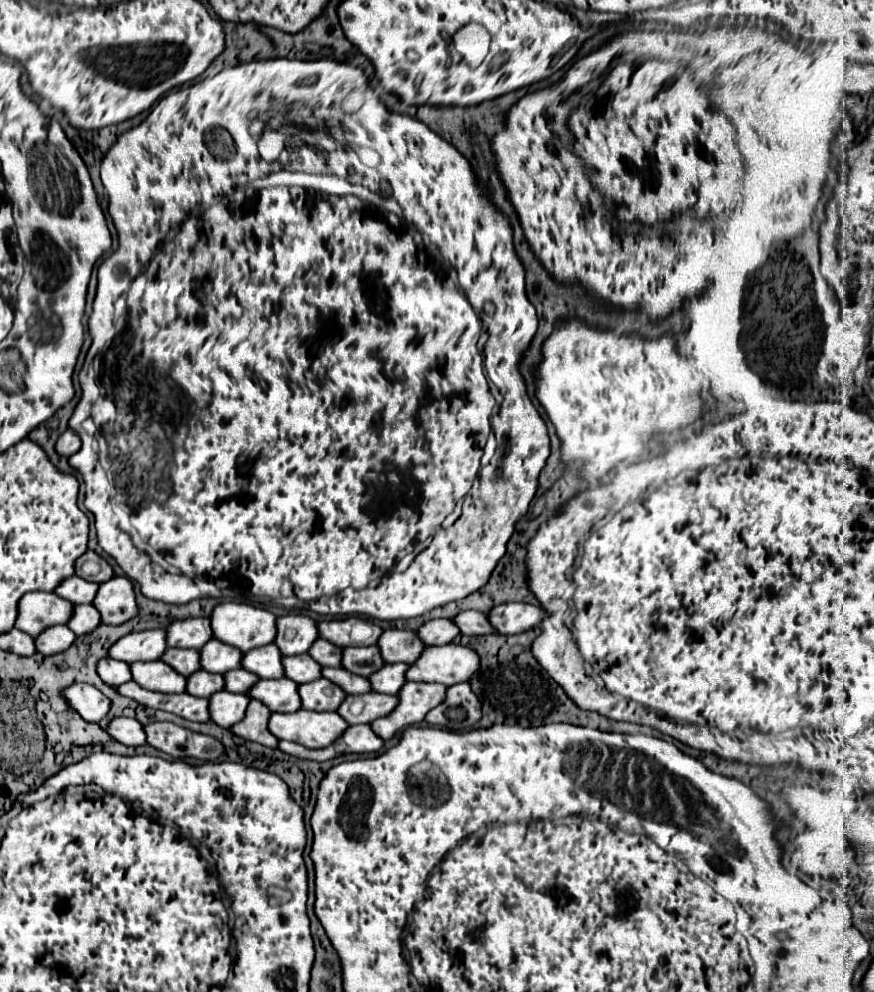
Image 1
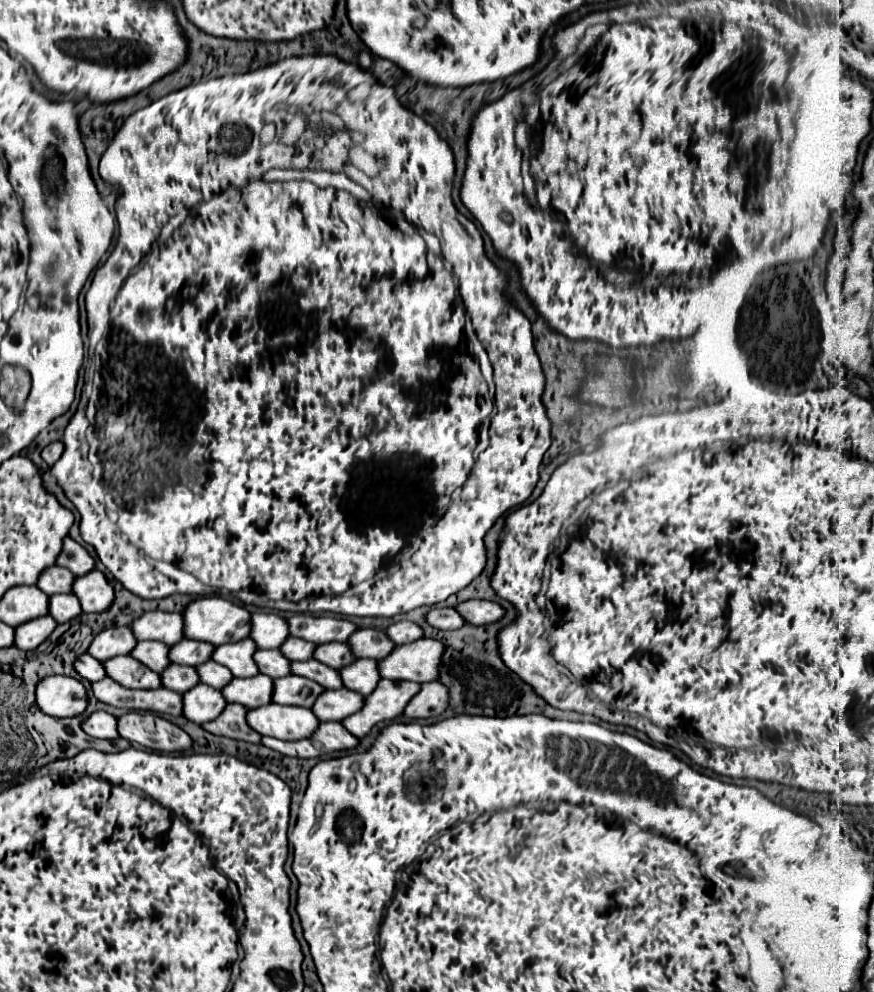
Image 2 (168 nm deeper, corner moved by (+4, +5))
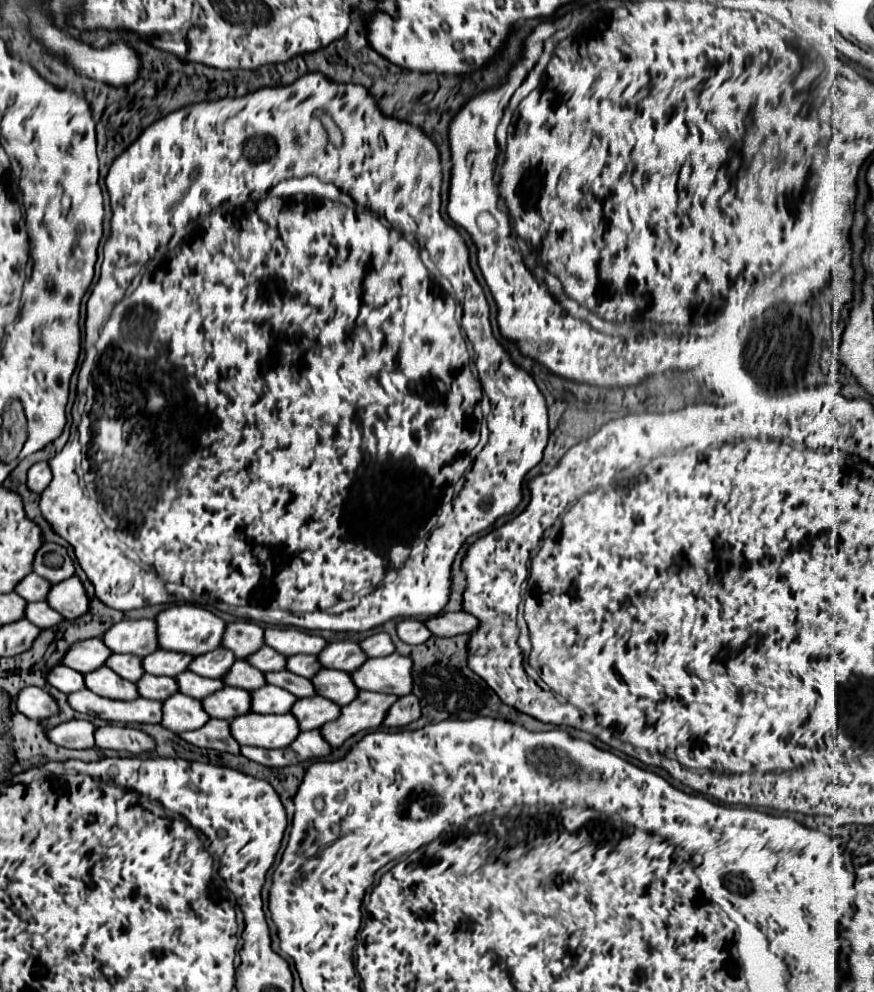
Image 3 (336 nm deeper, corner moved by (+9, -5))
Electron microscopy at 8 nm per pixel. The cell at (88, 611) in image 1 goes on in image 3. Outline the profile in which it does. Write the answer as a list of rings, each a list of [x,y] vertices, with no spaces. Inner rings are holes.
[[[31,602],[25,610],[25,618],[31,620],[35,626],[39,626],[41,630],[45,628],[53,628],[57,624],[61,624],[65,618],[53,610],[47,602]]]

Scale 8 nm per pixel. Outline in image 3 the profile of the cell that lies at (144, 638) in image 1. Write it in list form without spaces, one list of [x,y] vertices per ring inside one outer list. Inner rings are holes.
[[[89,638],[89,640],[77,642],[77,646],[71,646],[69,654],[65,654],[65,662],[61,664],[87,674],[103,666],[111,654],[113,652],[105,646],[101,638]]]

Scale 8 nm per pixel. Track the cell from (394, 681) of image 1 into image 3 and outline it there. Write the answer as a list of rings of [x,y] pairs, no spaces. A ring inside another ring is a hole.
[[[325,668],[325,670],[321,670],[321,674],[317,674],[313,678],[313,684],[317,686],[317,694],[333,700],[339,706],[353,702],[359,694],[359,688],[355,686],[351,674],[347,674],[343,670],[327,670]]]

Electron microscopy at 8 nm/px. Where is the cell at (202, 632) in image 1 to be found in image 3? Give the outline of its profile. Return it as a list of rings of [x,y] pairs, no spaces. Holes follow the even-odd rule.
[[[125,620],[109,628],[103,636],[103,642],[121,654],[147,656],[159,650],[157,640],[157,622],[155,620]]]

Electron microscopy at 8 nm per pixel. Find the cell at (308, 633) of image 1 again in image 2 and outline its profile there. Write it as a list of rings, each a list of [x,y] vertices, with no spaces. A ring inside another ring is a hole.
[[[258,612],[250,618],[250,638],[260,646],[278,646],[288,638],[288,624],[278,614]]]

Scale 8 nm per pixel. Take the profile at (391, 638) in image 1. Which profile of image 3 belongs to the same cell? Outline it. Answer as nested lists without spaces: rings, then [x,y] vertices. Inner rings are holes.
[[[331,642],[321,654],[321,664],[345,672],[355,672],[367,660],[367,654],[357,642]]]

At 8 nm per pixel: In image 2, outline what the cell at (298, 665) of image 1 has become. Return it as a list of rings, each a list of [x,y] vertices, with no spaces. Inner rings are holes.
[[[258,650],[254,660],[258,660],[258,672],[270,676],[272,680],[290,674],[290,660],[286,660],[280,650]]]

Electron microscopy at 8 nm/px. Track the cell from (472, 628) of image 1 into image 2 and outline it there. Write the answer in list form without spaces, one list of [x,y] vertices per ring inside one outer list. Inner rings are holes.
[[[432,608],[424,618],[430,626],[438,630],[458,630],[466,624],[454,608]]]

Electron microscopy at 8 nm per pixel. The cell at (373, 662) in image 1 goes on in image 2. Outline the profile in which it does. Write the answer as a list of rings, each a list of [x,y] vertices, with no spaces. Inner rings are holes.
[[[328,642],[328,644],[320,644],[316,650],[314,650],[314,660],[338,670],[346,664],[350,664],[354,660],[348,644],[342,644],[342,642]]]

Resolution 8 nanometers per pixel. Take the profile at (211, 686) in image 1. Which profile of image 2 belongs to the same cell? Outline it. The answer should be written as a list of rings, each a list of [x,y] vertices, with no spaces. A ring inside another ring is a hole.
[[[170,664],[170,668],[166,668],[166,672],[162,672],[162,686],[166,686],[168,690],[174,690],[174,692],[180,692],[180,694],[190,690],[198,682],[200,682],[198,674],[192,666]]]

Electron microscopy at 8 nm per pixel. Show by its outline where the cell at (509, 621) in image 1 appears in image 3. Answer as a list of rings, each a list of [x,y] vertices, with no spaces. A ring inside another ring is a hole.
[[[453,612],[453,614],[439,614],[425,622],[435,636],[457,636],[457,634],[471,634],[479,620],[469,612]]]

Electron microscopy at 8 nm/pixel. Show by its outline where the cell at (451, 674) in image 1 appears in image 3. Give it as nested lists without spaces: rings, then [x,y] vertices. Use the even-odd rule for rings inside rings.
[[[391,654],[385,658],[369,658],[361,670],[353,672],[359,690],[407,696],[413,690],[413,660],[409,656]]]

